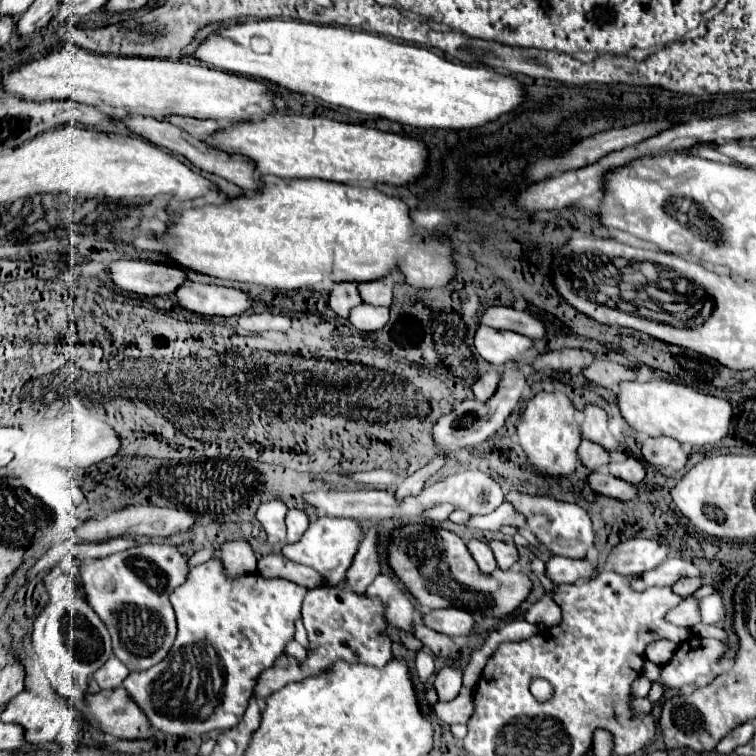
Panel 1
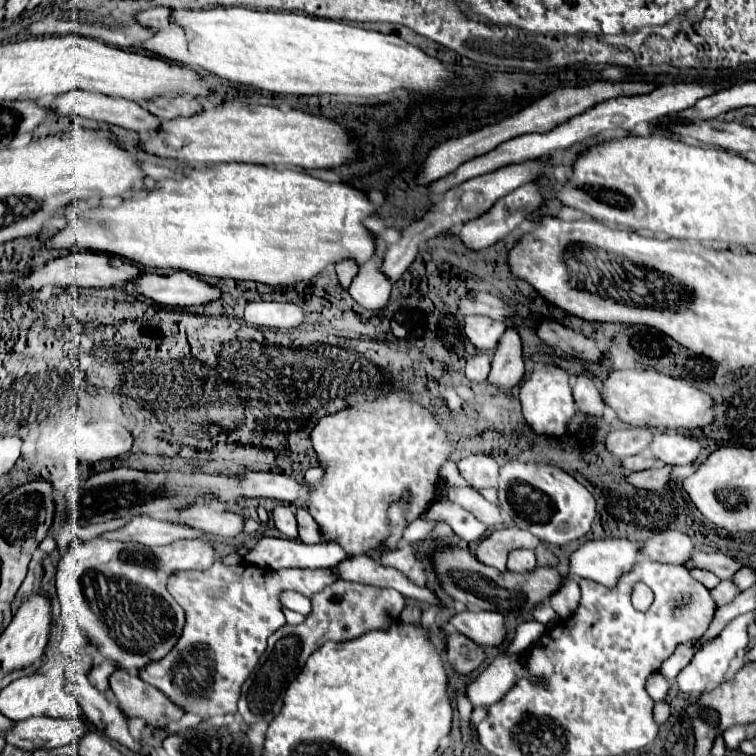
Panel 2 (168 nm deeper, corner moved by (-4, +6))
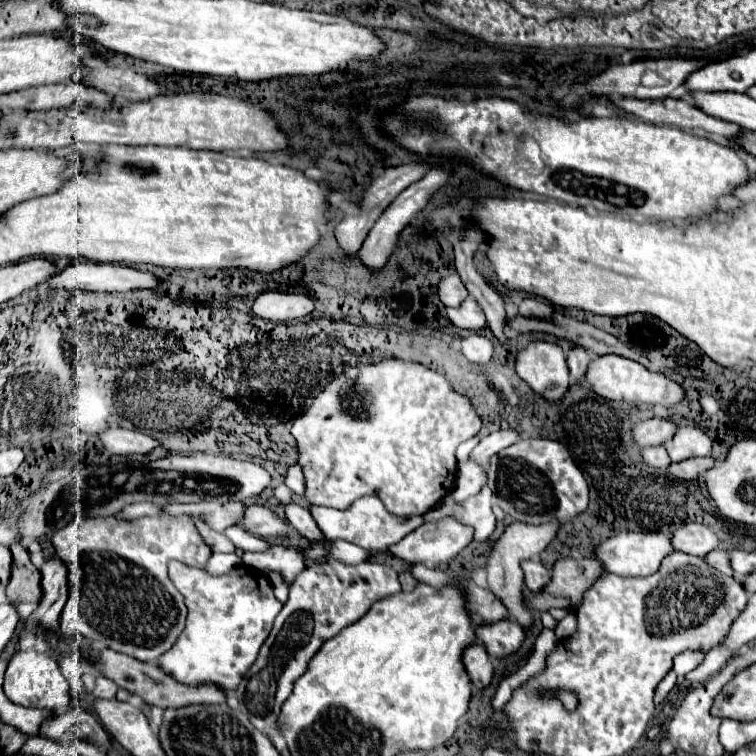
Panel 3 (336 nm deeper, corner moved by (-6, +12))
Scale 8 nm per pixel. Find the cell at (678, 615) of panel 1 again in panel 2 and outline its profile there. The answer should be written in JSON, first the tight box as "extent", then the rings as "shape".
{"extent":[710,580,740,606],"shape":[[[724,580],[724,582],[720,582],[716,588],[710,590],[710,596],[714,598],[716,606],[724,606],[724,604],[728,604],[738,592],[740,592],[740,590],[738,590],[730,580]]]}

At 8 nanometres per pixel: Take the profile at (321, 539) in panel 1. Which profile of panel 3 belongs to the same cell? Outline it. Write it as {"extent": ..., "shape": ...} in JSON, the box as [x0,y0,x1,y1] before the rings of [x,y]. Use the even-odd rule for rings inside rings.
{"extent":[292,358,482,516],"shape":[[[384,358],[380,362],[372,362],[372,364],[358,364],[358,366],[352,366],[352,368],[346,368],[340,376],[336,376],[320,394],[316,394],[310,402],[310,406],[298,414],[294,420],[292,420],[292,436],[296,438],[298,442],[298,464],[302,466],[302,472],[304,472],[304,478],[306,478],[306,500],[310,504],[322,504],[322,506],[330,506],[330,508],[338,508],[338,510],[344,510],[348,508],[354,500],[362,498],[362,496],[378,496],[384,506],[396,514],[396,516],[410,516],[410,514],[424,514],[428,512],[430,508],[434,508],[442,498],[446,498],[452,490],[452,484],[454,484],[454,476],[456,476],[456,448],[468,440],[470,436],[478,434],[482,428],[482,418],[478,416],[476,408],[472,406],[470,398],[456,392],[450,382],[438,372],[438,370],[432,370],[424,364],[418,364],[418,362],[412,362],[412,360],[400,360],[400,358]],[[342,404],[360,404],[360,408],[364,410],[364,418],[356,418],[352,416]]]}

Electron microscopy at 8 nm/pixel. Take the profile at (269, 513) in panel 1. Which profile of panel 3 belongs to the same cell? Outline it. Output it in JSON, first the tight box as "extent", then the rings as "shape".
{"extent":[286,502,324,540],"shape":[[[294,502],[286,504],[286,520],[308,540],[324,540],[324,534],[320,532],[320,528],[316,526],[316,522],[312,520],[312,514],[308,512],[308,508],[302,508]]]}

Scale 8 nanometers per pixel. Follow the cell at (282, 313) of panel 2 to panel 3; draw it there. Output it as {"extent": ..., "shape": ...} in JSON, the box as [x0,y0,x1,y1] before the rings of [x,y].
{"extent":[252,292,314,322],"shape":[[[264,292],[256,298],[252,312],[264,320],[290,322],[302,320],[314,312],[314,302],[296,292]]]}

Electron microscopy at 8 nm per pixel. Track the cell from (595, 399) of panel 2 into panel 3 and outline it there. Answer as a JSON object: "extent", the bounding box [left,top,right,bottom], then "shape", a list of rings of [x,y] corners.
{"extent":[566,346,590,378],"shape":[[[574,346],[574,348],[568,350],[566,362],[568,362],[570,374],[572,374],[574,378],[580,378],[580,376],[584,376],[586,364],[590,362],[590,354],[588,354],[588,350],[582,348],[582,346]]]}

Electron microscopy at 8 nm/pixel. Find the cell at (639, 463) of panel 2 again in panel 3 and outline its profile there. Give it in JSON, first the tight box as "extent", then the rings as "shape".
{"extent":[644,446,672,468],"shape":[[[658,446],[658,448],[646,448],[644,452],[644,460],[650,464],[650,466],[656,466],[656,468],[668,468],[670,464],[672,464],[672,460],[670,460],[670,456],[666,454],[666,450],[664,450],[664,446]]]}

